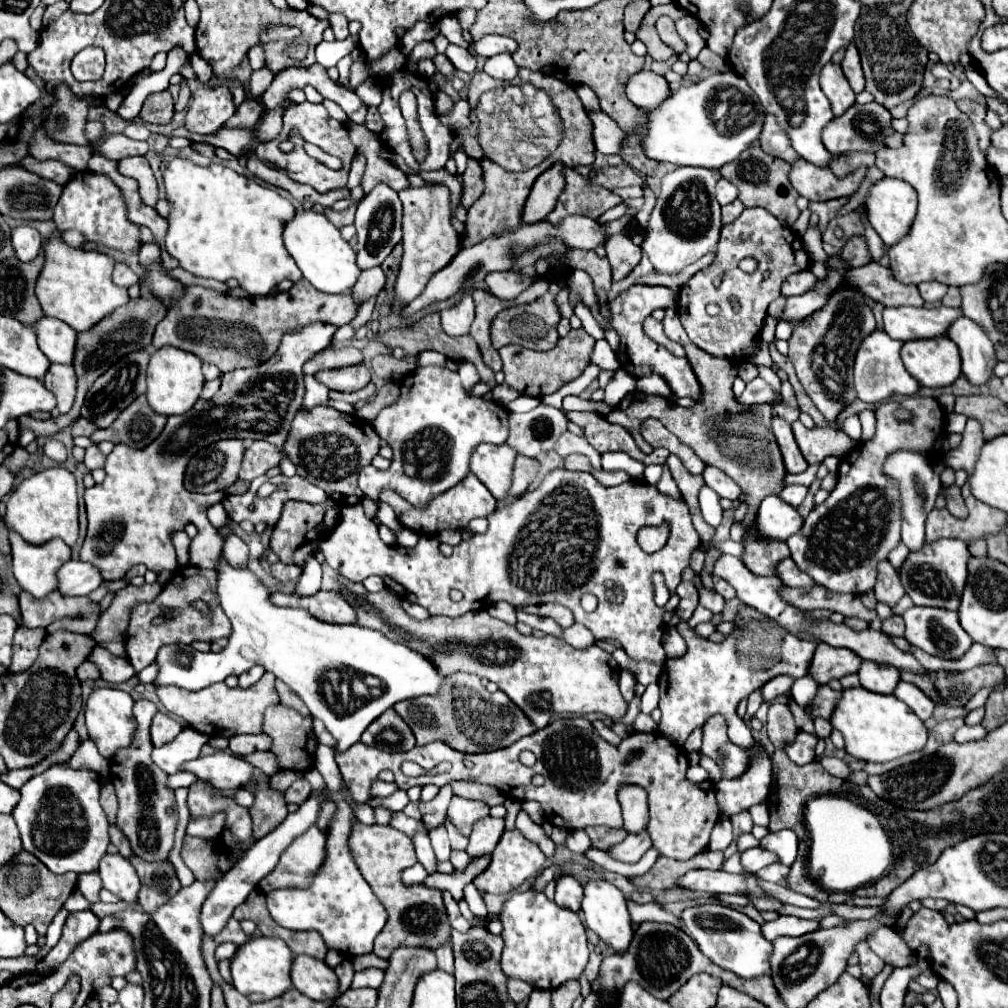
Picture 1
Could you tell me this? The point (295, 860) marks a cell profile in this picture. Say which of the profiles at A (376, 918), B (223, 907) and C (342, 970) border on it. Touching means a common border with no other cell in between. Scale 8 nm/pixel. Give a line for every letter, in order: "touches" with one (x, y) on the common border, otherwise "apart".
A: touches (311, 875)
B: touches (293, 840)
C: apart

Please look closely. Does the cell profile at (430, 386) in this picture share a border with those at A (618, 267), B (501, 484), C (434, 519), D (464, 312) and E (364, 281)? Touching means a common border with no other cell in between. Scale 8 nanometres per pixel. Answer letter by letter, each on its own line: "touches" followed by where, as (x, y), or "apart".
A: apart
B: touches (480, 444)
C: touches (413, 503)
D: apart
E: apart

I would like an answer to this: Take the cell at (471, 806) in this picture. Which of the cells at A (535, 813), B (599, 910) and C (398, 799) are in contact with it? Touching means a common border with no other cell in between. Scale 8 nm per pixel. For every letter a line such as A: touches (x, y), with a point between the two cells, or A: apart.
A: apart
B: apart
C: apart

